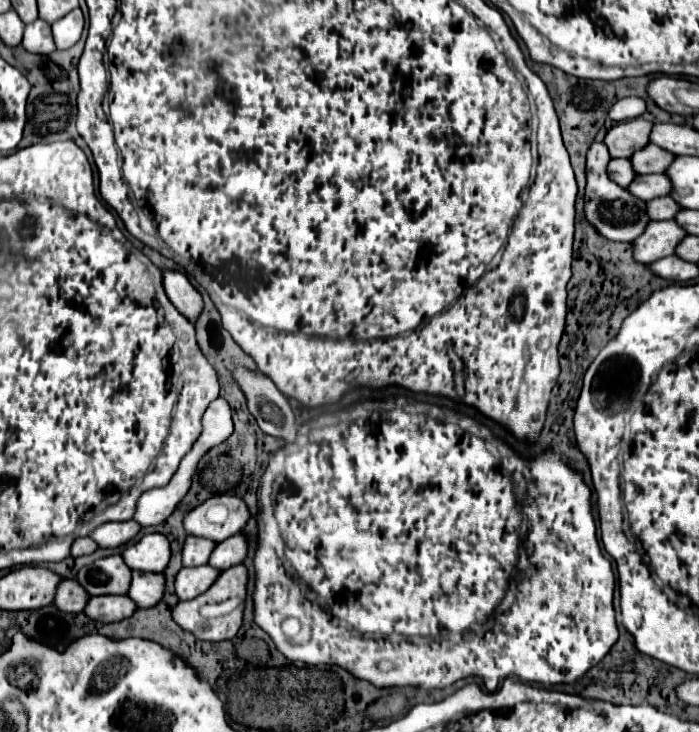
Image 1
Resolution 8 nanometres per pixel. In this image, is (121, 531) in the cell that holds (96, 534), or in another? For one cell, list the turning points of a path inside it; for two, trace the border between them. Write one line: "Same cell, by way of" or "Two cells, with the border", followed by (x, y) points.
Same cell, by way of (109, 534)

